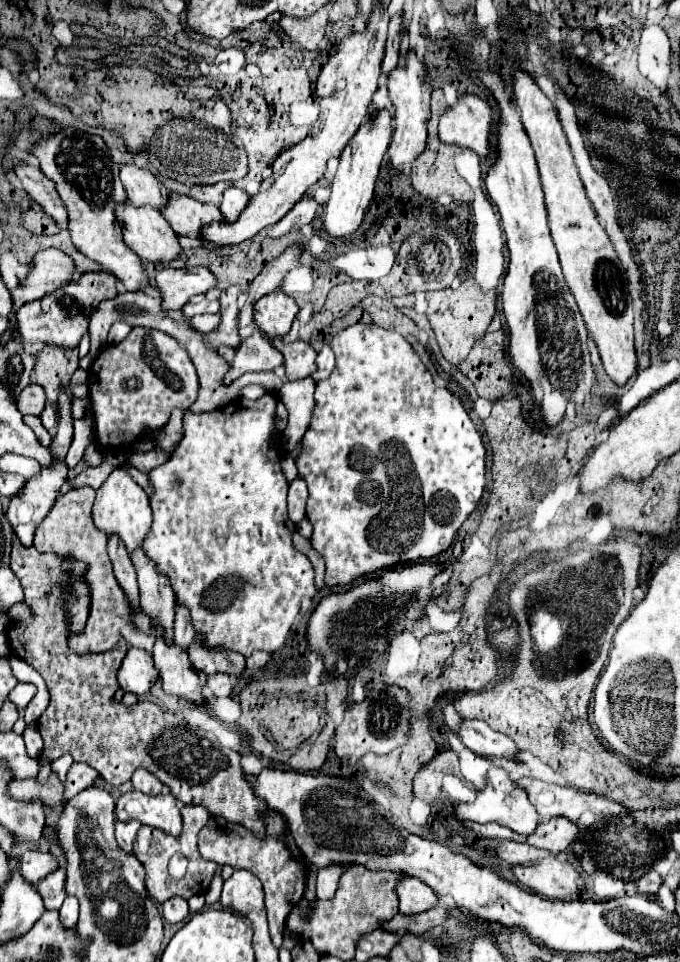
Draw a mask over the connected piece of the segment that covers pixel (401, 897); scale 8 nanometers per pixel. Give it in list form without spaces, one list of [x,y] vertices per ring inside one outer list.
[[[402,877],[396,883],[396,895],[398,895],[398,909],[404,915],[428,911],[438,901],[436,893],[428,885],[424,885],[418,879],[412,879],[412,877],[410,879]]]

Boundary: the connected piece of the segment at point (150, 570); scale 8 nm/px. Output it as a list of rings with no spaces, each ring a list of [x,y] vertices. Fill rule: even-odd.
[[[138,547],[138,551],[132,551],[130,553],[130,559],[134,563],[134,569],[138,573],[138,587],[140,587],[140,609],[146,611],[152,619],[154,619],[154,625],[160,623],[164,627],[164,637],[168,639],[168,643],[172,641],[174,637],[174,605],[176,605],[176,597],[174,597],[174,591],[168,583],[168,577],[164,573],[160,573],[156,569],[156,563],[152,559],[148,559],[148,555],[144,553],[142,547]]]

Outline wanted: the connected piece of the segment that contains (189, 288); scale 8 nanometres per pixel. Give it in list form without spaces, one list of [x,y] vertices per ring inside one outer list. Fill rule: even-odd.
[[[164,267],[154,277],[154,287],[160,291],[162,307],[180,309],[190,297],[204,295],[212,289],[216,277],[206,267],[190,267],[190,269],[172,269]]]

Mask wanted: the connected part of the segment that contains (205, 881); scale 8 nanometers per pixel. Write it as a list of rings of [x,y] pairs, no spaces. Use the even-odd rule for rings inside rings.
[[[182,805],[180,813],[182,813],[182,833],[178,837],[164,835],[164,831],[148,825],[142,825],[140,831],[136,833],[136,843],[132,853],[136,855],[136,859],[140,859],[140,863],[146,869],[146,889],[149,898],[158,903],[164,903],[174,895],[180,895],[188,900],[192,895],[206,893],[210,887],[214,869],[218,867],[216,863],[202,859],[196,845],[200,829],[212,817],[208,809],[200,805]]]

